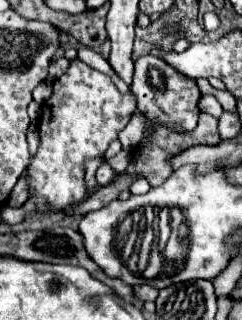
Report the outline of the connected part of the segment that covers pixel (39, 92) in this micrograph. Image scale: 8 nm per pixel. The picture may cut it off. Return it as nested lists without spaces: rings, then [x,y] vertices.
[[[48,82],[40,83],[32,92],[33,100],[39,104],[44,104],[48,98],[52,95],[52,84]]]

